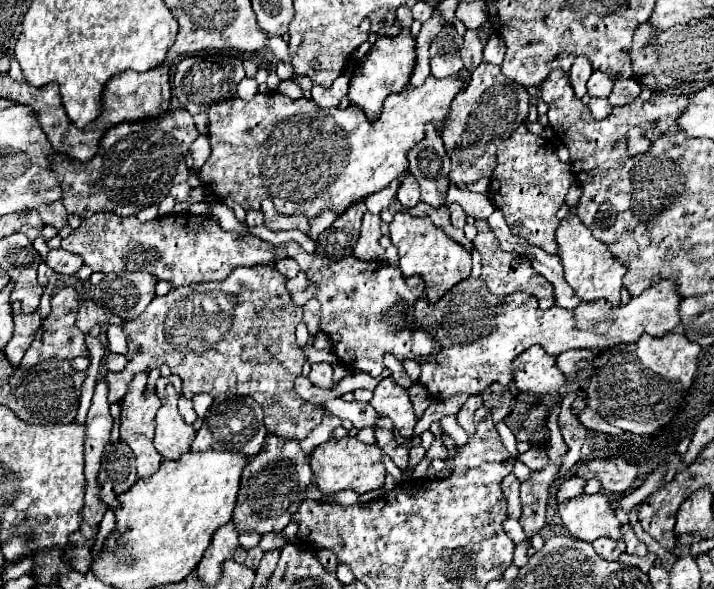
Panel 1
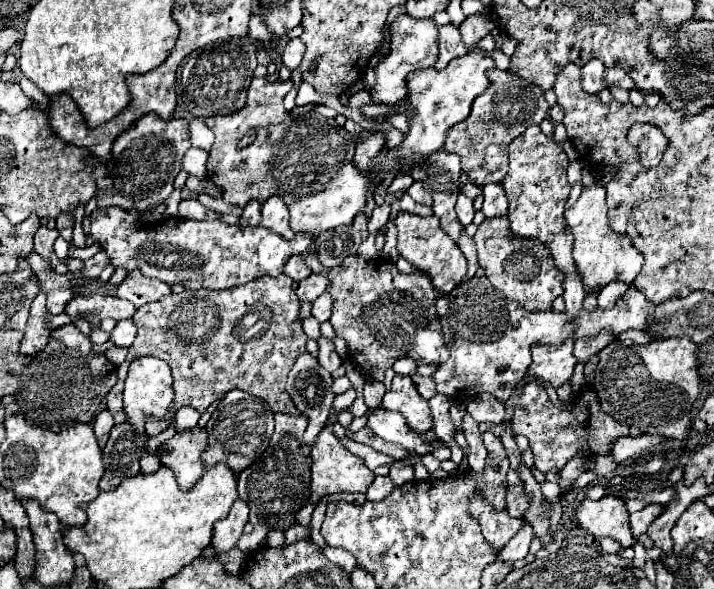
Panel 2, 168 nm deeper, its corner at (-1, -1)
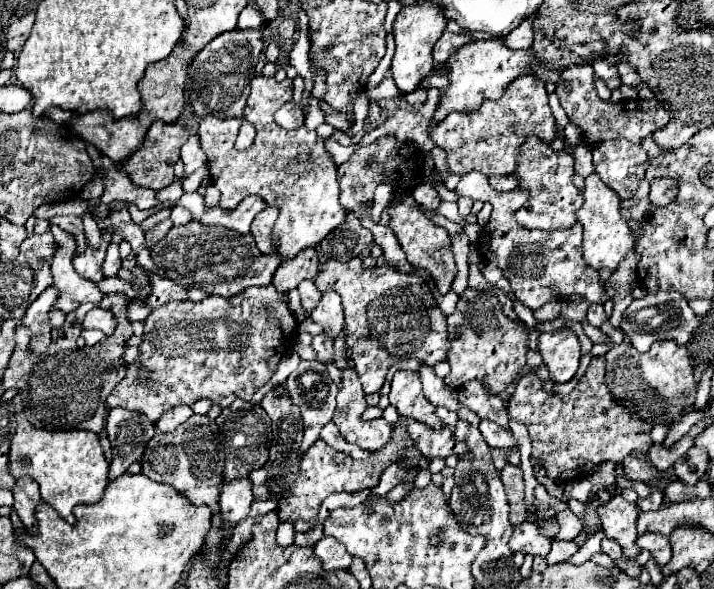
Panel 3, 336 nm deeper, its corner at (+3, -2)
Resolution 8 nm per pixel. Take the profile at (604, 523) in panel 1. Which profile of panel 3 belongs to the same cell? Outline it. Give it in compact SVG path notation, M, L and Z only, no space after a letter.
M613 495L605 505L597 507L597 517L605 537L617 541L627 557L635 557L641 549L637 547L635 519L639 517L639 507L627 503L621 495Z

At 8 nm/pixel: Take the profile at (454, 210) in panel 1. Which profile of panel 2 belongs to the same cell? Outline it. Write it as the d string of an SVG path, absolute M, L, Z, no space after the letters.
M461 194L459 200L457 200L455 210L457 210L457 218L459 218L459 222L461 222L463 226L469 226L469 224L473 222L475 208L473 208L473 200L471 200L471 198L467 198L467 196Z

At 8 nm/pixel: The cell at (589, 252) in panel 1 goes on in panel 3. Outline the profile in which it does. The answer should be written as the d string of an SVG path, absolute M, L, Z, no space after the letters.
M593 172L585 177L585 187L581 191L583 205L577 211L577 223L583 225L583 259L593 269L609 269L615 271L625 255L633 249L635 239L627 223L619 215L619 197L615 191L605 187L599 175Z

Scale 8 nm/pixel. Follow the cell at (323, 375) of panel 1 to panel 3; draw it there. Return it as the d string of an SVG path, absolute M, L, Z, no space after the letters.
M317 335L313 337L313 351L317 353L317 361L321 363L333 363L335 361L335 351L333 351L333 341L327 335Z

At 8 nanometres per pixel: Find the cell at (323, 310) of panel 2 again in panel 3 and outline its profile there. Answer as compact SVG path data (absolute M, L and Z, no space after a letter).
M323 293L319 305L311 311L311 319L323 327L329 339L337 339L343 329L343 307L337 293Z

